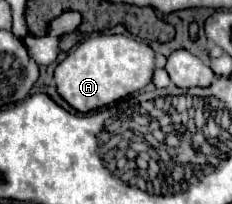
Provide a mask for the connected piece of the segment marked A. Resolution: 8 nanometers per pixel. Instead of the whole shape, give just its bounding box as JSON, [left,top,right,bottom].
[54,33,154,113]

